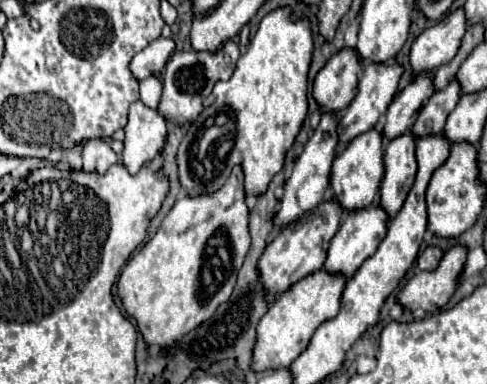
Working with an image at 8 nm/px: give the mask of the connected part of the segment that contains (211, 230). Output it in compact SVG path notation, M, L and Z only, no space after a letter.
M235 165L221 189L179 199L161 221L157 233L141 247L141 251L131 257L119 277L119 293L123 297L125 309L137 319L137 327L143 333L147 345L159 345L161 349L167 349L167 345L179 341L183 333L189 333L203 321L209 321L215 309L231 297L237 271L243 265L251 245L247 217L249 209L245 205L243 169Z

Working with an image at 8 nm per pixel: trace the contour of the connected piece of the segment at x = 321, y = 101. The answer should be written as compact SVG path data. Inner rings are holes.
M343 49L327 61L313 81L313 97L321 113L341 113L355 97L355 85L363 65L355 61L355 49Z

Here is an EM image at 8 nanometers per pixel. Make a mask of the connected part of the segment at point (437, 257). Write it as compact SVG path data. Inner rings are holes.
M427 247L427 249L419 255L417 265L419 265L419 269L435 271L437 265L441 263L441 259L443 259L443 251L441 251L441 249L437 249L437 247Z

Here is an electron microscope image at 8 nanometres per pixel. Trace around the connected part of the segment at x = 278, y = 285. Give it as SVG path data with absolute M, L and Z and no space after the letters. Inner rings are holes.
M329 199L329 201L321 203L315 211L303 215L299 221L295 221L293 225L283 229L273 239L273 243L267 245L265 253L261 255L261 259L257 263L257 271L259 271L267 301L285 293L291 285L295 285L303 277L307 277L323 267L323 261L327 257L327 245L339 229L339 219L341 219L341 213L339 213L339 209L335 209L335 201Z

